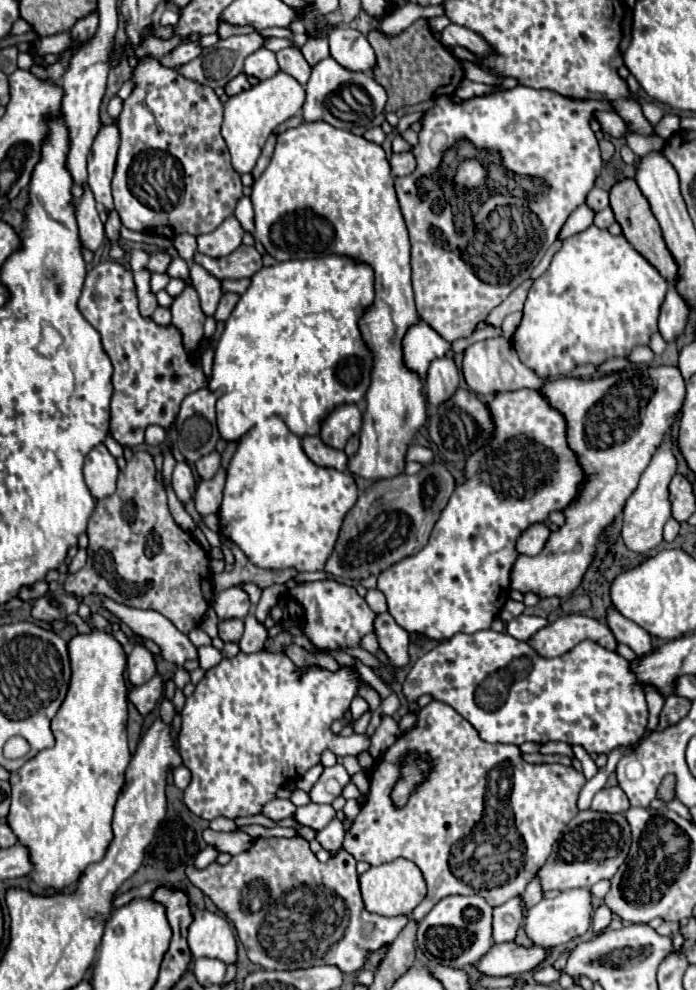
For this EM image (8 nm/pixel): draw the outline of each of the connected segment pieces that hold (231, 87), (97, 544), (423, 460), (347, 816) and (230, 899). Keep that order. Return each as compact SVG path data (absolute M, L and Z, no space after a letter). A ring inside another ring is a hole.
M238 74L236 78L232 78L228 84L226 84L226 94L228 96L234 96L234 94L240 94L248 88L252 88L254 84L258 84L258 80L254 76L248 76L248 74Z
M134 452L126 470L118 476L118 490L96 502L96 510L88 522L88 560L82 570L70 574L64 582L64 590L80 598L80 594L100 594L118 604L156 610L168 620L176 620L176 628L188 634L200 626L200 620L212 600L212 572L208 568L208 554L200 544L184 532L170 516L166 506L164 486L156 480L154 460L148 452Z
M410 446L406 460L408 462L414 460L414 462L420 462L420 464L430 464L434 460L434 452L430 448L424 448L424 446Z
M348 800L342 812L344 812L344 820L342 820L342 824L344 824L344 828L348 830L348 828L352 826L352 822L356 820L358 812L360 812L360 802L358 802L358 800Z
M300 836L294 838L258 838L252 846L236 856L228 864L212 862L206 868L196 868L194 864L186 866L186 878L200 888L218 910L234 922L238 940L244 944L250 962L266 970L298 970L310 966L338 966L342 972L356 972L364 966L368 952L380 950L384 944L390 944L398 932L408 922L406 916L384 918L370 914L364 908L356 872L356 860L348 852L340 850L326 864L318 862L314 852L308 848L308 842ZM364 924L374 924L370 934L362 932Z

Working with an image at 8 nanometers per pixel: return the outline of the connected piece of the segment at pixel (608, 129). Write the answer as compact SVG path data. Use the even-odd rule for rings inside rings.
M596 110L594 112L594 118L600 122L602 126L602 132L614 136L614 138L620 138L626 134L628 126L624 124L624 120L616 114L616 112L606 112L606 110Z

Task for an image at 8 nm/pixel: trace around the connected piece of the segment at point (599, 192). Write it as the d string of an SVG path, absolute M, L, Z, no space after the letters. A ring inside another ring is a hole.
M592 188L588 198L586 198L586 204L594 210L594 212L600 212L604 210L610 202L608 202L608 192L602 190L602 188Z

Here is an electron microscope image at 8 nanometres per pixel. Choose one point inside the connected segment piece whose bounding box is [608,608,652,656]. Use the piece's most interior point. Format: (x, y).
(625, 630)

